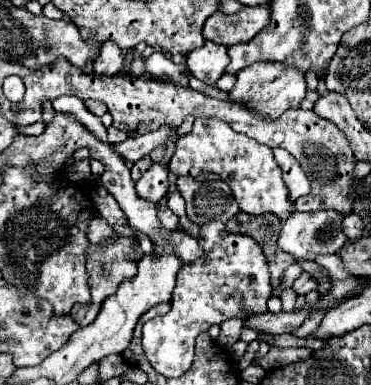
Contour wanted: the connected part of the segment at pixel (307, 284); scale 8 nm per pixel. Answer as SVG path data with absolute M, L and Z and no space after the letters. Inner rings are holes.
M302 273L302 275L294 281L294 285L292 285L292 289L296 291L296 295L306 295L308 291L312 291L312 289L316 289L316 287L318 287L318 279L312 277L312 275L308 275L308 273Z

